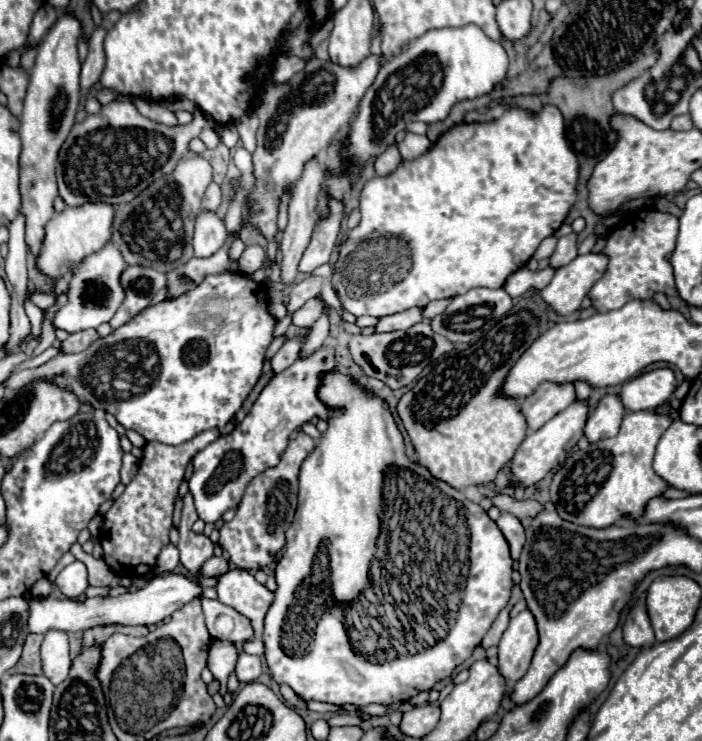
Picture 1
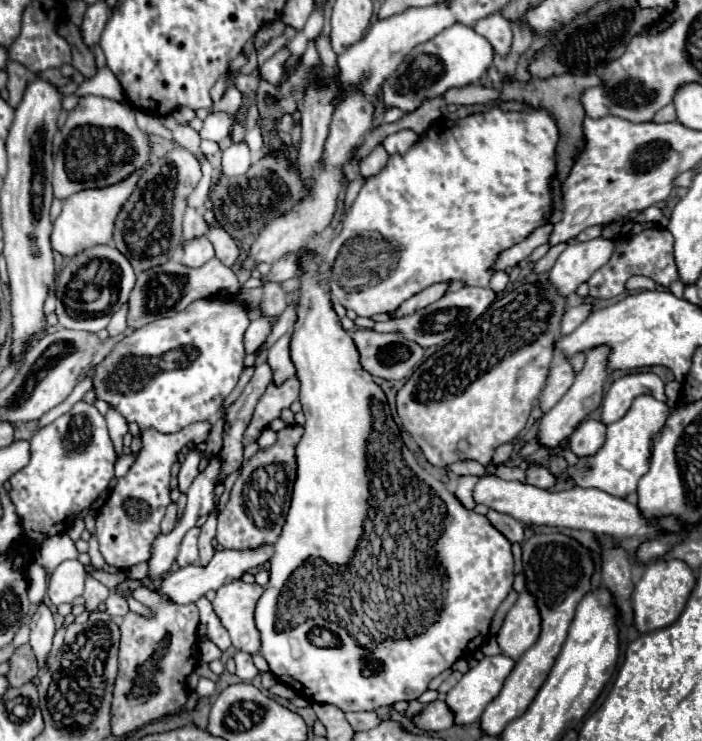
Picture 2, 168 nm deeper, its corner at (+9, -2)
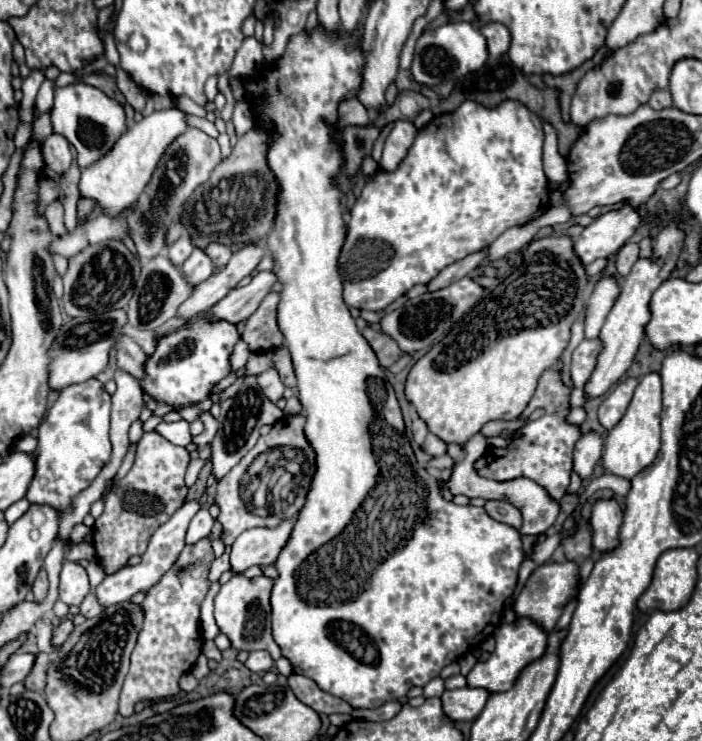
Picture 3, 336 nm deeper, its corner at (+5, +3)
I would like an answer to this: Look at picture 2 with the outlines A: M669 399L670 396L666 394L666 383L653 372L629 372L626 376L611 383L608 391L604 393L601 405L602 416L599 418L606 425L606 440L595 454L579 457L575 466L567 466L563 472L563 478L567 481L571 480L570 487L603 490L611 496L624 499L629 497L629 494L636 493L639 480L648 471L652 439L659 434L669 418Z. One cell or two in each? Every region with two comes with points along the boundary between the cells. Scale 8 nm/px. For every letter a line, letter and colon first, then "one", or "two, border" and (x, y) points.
A: two, border (667, 403), (657, 400), (650, 394), (639, 395), (619, 419), (605, 424)

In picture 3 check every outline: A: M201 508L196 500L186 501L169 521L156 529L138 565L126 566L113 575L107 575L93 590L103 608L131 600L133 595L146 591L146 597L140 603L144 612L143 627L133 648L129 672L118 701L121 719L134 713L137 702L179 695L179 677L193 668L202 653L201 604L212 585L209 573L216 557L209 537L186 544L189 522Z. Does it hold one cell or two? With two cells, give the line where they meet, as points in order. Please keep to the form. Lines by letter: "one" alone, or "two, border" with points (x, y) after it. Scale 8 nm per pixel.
A: two, border (185, 543), (176, 559), (146, 592)

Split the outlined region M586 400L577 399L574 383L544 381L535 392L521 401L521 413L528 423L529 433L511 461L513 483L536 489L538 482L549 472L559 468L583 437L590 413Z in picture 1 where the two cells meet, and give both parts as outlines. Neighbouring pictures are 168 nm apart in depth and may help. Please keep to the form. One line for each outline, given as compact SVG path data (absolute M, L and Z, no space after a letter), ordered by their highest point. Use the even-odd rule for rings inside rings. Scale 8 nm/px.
M541 383L535 392L521 401L521 413L528 423L529 431L541 428L576 399L574 383Z
M576 399L566 410L558 412L556 416L543 424L536 431L529 431L521 446L518 447L511 461L513 483L523 487L538 488L540 482L549 472L559 468L565 461L567 455L577 447L579 440L583 437L583 430L589 416L587 399Z

